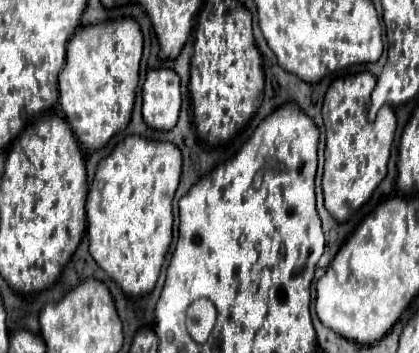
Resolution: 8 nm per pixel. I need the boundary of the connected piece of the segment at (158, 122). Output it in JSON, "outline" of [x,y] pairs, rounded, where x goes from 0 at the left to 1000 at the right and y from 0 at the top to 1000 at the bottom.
{"outline":[[[406,193],[353,198],[339,244],[344,346],[372,368],[406,368],[430,323],[430,221]]]}

